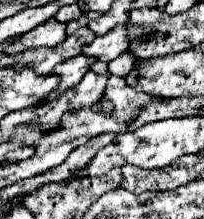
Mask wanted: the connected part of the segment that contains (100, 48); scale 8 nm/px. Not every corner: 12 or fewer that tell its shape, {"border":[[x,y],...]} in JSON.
{"border":[[125,26],[97,36],[81,54],[111,62],[129,46]]}

